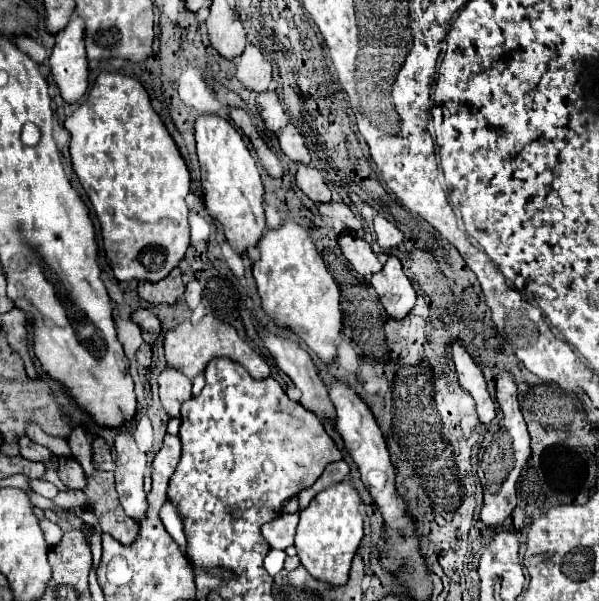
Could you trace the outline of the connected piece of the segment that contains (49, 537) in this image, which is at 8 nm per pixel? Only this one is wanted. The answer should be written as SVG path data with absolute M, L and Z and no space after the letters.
M42 519L42 521L40 521L40 527L42 527L44 539L46 539L46 543L48 543L50 547L54 547L54 545L58 545L58 543L62 541L64 531L62 531L56 523L50 523L48 519Z

